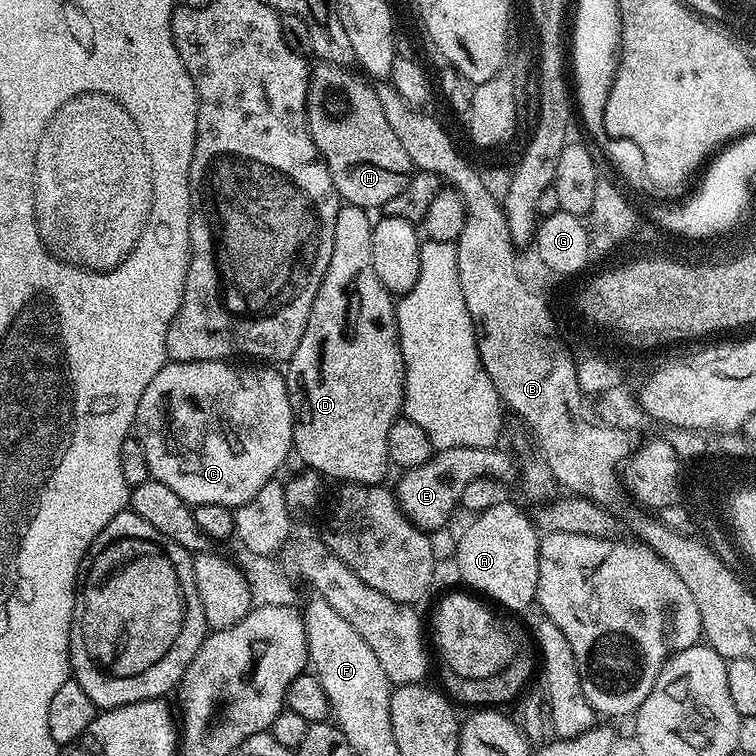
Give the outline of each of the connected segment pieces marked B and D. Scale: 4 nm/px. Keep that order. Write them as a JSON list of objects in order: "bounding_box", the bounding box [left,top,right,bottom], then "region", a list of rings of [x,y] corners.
[{"bounding_box":[376,86,634,506],"region":[[[391,86],[377,87],[376,94],[378,102],[382,104],[382,114],[386,114],[390,130],[394,130],[398,142],[402,142],[402,150],[406,150],[413,169],[439,176],[445,185],[453,188],[462,198],[464,225],[460,239],[455,241],[458,281],[461,283],[462,298],[466,298],[466,310],[472,319],[472,327],[476,330],[480,361],[490,382],[494,382],[494,390],[498,390],[501,405],[509,413],[512,411],[536,435],[540,443],[539,455],[544,458],[561,489],[574,496],[585,496],[587,500],[601,506],[616,506],[612,504],[619,502],[620,492],[622,496],[622,476],[618,469],[634,451],[632,436],[620,428],[595,428],[580,413],[582,393],[576,377],[577,361],[568,353],[568,344],[557,335],[558,324],[552,321],[552,312],[546,302],[548,300],[544,296],[528,296],[524,288],[516,288],[516,272],[512,272],[512,264],[518,255],[518,248],[512,242],[501,201],[486,190],[479,171],[472,169],[460,157],[455,142],[444,133],[443,126],[434,117],[423,116],[420,113],[422,111],[403,100]]]},{"bounding_box":[286,204,404,484],"region":[[[344,204],[338,210],[338,218],[334,222],[334,250],[330,254],[330,266],[320,283],[318,294],[312,303],[310,318],[306,330],[302,334],[302,342],[298,342],[298,350],[286,362],[286,383],[288,397],[292,403],[292,447],[294,456],[301,460],[305,469],[311,469],[321,477],[329,476],[332,480],[340,480],[344,484],[384,484],[390,461],[388,459],[388,435],[390,426],[401,419],[404,406],[404,359],[400,353],[400,335],[396,329],[396,305],[393,293],[382,286],[378,274],[374,274],[374,250],[372,249],[373,217],[365,209]]]}]

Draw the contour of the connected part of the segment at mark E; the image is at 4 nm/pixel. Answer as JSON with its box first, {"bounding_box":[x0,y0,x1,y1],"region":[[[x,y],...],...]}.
{"bounding_box":[394,446,514,533],"region":[[[454,446],[433,451],[431,458],[422,466],[407,469],[404,476],[394,484],[396,500],[401,510],[410,518],[414,526],[423,528],[425,532],[435,533],[435,528],[440,528],[452,516],[452,511],[457,511],[462,490],[470,486],[478,478],[488,478],[497,482],[513,479],[514,462],[508,452],[503,452],[503,447],[483,448],[482,446]]]}

